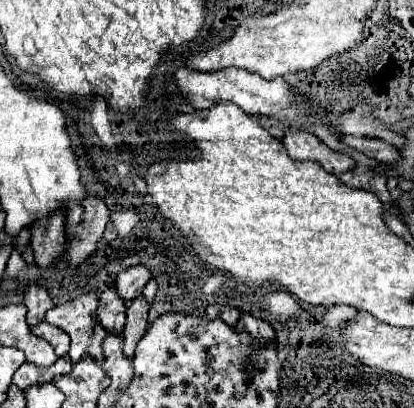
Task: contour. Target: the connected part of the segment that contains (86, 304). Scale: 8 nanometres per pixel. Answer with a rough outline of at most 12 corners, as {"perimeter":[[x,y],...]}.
{"perimeter":[[88,291],[46,313],[72,339],[70,359],[102,357],[106,329]]}

